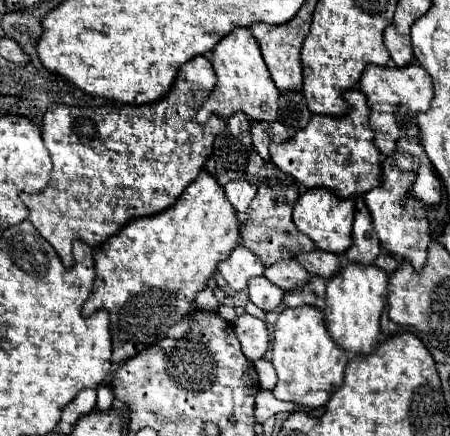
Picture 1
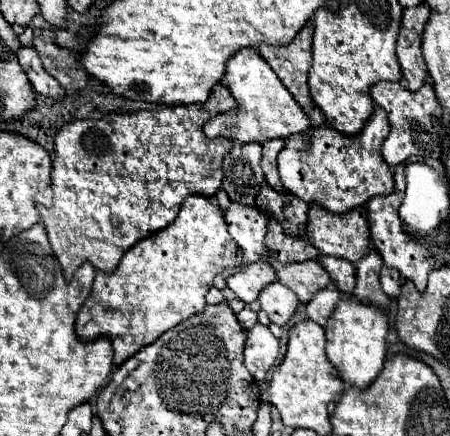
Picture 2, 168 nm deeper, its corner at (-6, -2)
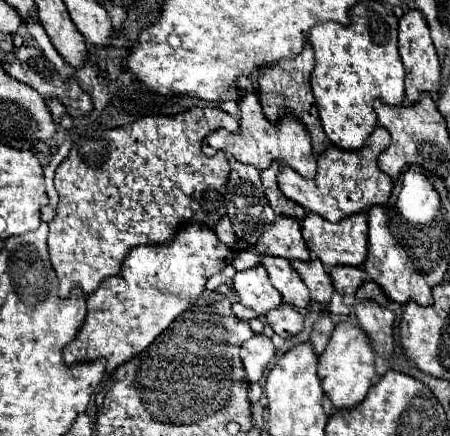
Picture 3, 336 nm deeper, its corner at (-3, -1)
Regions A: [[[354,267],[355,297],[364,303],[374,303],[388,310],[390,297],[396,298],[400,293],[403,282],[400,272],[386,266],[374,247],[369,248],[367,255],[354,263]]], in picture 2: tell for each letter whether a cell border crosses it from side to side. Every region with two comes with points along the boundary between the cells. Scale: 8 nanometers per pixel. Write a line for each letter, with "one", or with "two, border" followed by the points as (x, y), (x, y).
A: two, border (384, 264), (378, 274), (379, 286), (390, 296)

